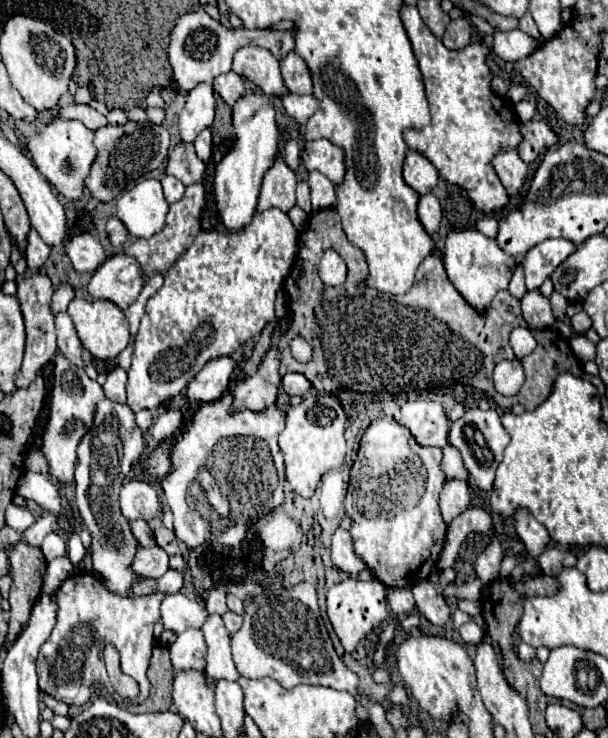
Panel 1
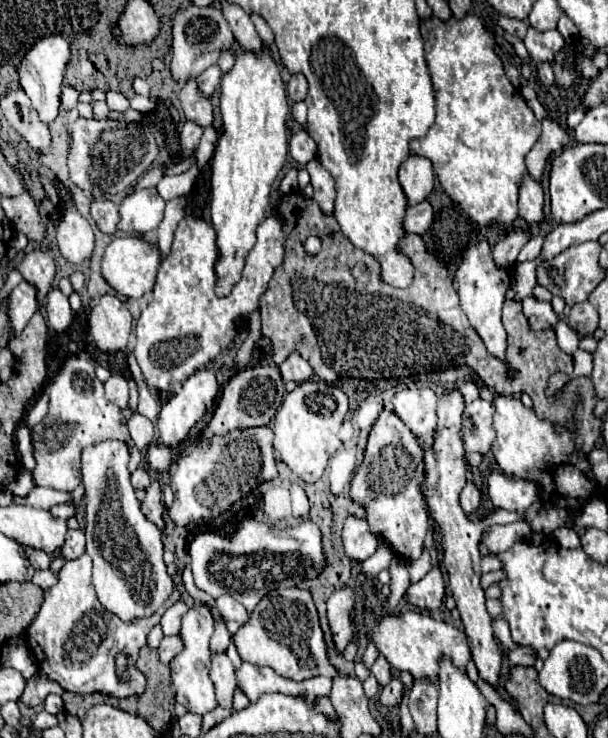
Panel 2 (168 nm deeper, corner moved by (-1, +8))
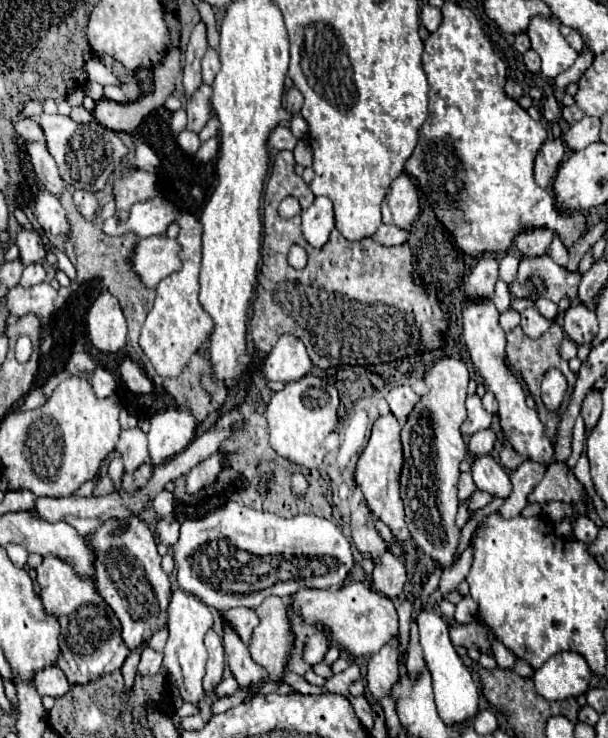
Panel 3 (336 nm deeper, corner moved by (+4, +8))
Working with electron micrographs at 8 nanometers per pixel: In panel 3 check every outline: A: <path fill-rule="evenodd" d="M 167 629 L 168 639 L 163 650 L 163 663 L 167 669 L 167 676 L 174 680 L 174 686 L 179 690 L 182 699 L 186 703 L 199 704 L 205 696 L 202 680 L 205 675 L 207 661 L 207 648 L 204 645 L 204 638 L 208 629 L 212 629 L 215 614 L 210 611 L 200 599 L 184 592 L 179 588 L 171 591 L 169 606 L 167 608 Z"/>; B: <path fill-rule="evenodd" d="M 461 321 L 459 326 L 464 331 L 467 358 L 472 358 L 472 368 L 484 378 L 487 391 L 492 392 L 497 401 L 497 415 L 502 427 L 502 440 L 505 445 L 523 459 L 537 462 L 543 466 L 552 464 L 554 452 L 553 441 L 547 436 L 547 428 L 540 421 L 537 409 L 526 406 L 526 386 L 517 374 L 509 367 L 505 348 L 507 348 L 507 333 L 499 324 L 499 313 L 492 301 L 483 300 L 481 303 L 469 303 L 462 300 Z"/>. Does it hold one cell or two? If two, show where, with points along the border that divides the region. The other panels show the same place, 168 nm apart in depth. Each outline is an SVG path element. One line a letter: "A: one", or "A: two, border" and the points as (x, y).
A: one
B: one

